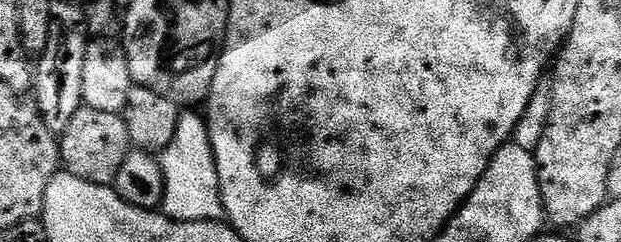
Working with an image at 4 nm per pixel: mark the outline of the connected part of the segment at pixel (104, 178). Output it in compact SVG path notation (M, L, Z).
M83 106L76 110L76 118L72 118L67 128L60 135L61 167L76 178L84 178L84 182L113 185L120 174L120 166L124 166L124 158L132 150L128 138L128 126L119 114L104 114L104 110L92 110Z

